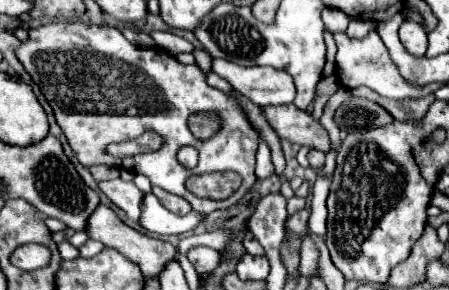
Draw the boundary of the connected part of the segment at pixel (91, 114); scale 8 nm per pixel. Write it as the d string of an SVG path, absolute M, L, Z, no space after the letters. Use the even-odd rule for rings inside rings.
M52 22L52 24L44 24L38 28L30 28L28 30L28 40L20 42L20 46L16 48L16 58L22 62L22 66L26 68L26 72L32 76L32 80L40 86L42 94L46 96L48 104L54 110L56 122L62 128L74 156L78 158L78 162L86 168L96 166L96 164L106 164L106 166L116 166L116 168L130 168L134 172L142 172L144 176L150 178L152 184L184 196L190 204L192 210L200 212L200 214L210 214L214 210L220 208L230 208L234 206L256 182L256 174L254 174L254 166L256 166L256 140L258 134L256 130L250 126L248 118L244 116L242 108L234 102L228 100L228 96L220 94L214 88L208 88L208 84L204 84L204 72L196 66L196 64L180 64L170 52L154 46L154 48L140 48L134 46L132 42L128 42L124 38L124 34L114 28L114 26L94 26L94 24L84 24L84 22ZM196 112L216 112L222 120L222 130L216 132L214 138L200 142L192 136L192 132L188 130L188 116L196 114ZM138 132L158 132L162 134L162 138L166 140L166 144L156 150L156 152L146 152L140 154L140 166L138 166L138 154L136 156L128 156L128 158L114 158L110 154L104 152L106 144L110 142L126 142L126 140L136 140ZM182 146L194 146L200 154L198 158L198 166L192 170L186 170L176 154ZM206 172L238 172L242 176L242 184L240 188L226 200L210 200L210 198L200 198L194 196L192 192L188 192L186 188L186 180L194 174L206 174Z

